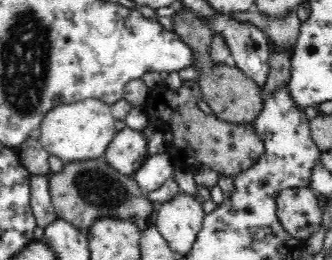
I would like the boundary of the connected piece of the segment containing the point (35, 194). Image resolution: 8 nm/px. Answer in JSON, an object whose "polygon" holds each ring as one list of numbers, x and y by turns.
{"polygon":[[48,175,31,176,31,208,36,218,37,226,44,229,48,224,52,224,58,219,54,206,51,203,49,182]]}

